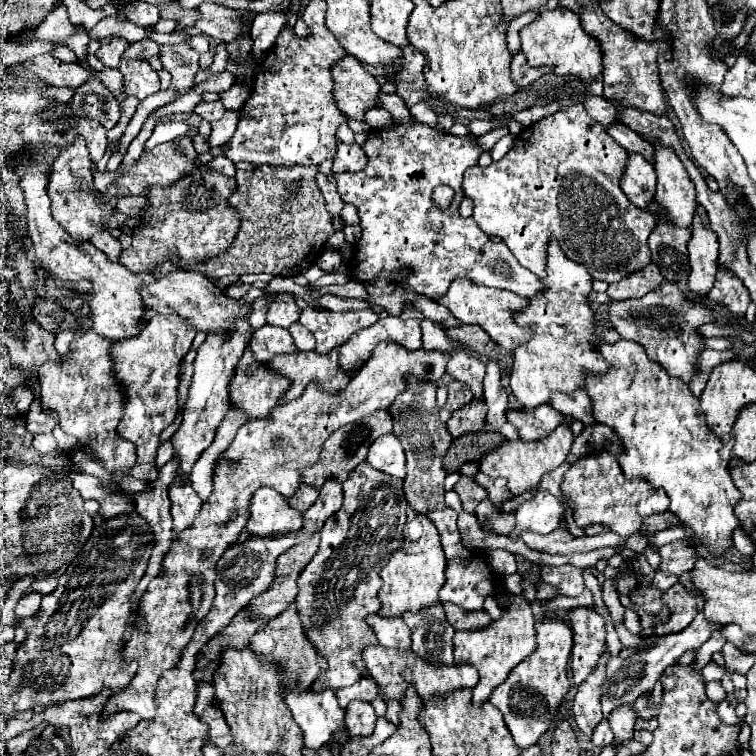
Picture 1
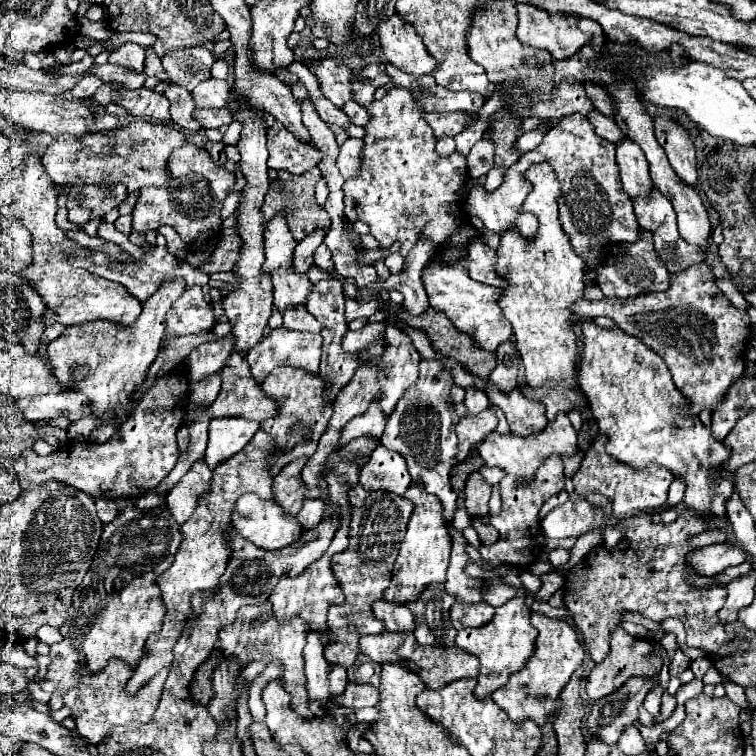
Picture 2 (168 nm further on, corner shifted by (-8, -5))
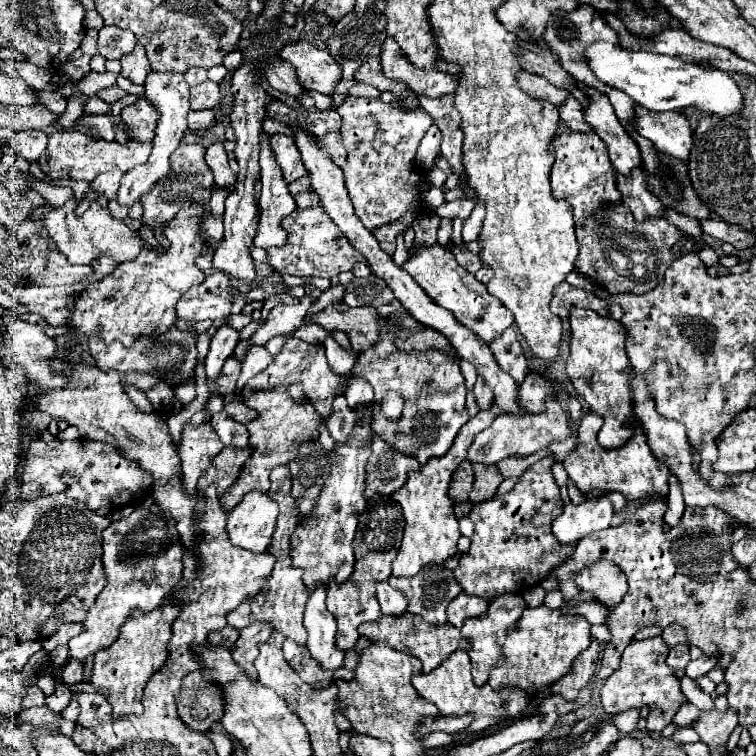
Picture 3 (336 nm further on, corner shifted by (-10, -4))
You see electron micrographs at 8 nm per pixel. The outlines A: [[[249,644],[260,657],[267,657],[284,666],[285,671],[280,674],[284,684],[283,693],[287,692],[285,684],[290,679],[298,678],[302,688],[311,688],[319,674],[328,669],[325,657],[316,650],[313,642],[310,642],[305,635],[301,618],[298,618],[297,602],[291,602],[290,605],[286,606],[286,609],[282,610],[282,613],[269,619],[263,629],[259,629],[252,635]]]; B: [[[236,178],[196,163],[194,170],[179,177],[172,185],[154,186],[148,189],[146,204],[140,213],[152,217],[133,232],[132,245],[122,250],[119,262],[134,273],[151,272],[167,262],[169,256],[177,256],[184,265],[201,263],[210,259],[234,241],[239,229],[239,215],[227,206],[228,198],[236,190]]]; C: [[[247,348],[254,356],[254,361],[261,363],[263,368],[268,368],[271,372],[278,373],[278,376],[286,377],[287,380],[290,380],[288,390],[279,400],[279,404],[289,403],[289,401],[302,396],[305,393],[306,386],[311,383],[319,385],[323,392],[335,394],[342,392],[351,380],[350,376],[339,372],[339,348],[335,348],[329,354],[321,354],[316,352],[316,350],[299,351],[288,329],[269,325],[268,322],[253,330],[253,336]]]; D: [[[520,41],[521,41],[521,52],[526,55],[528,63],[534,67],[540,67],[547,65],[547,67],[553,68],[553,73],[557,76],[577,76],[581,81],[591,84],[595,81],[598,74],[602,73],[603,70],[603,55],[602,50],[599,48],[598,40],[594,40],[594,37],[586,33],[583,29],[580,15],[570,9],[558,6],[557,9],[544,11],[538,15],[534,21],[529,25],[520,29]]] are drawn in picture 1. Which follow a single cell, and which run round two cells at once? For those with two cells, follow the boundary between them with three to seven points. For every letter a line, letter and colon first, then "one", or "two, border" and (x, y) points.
A: one
B: one
C: two, border (299, 352), (279, 353), (268, 360), (264, 360), (261, 364)
D: one

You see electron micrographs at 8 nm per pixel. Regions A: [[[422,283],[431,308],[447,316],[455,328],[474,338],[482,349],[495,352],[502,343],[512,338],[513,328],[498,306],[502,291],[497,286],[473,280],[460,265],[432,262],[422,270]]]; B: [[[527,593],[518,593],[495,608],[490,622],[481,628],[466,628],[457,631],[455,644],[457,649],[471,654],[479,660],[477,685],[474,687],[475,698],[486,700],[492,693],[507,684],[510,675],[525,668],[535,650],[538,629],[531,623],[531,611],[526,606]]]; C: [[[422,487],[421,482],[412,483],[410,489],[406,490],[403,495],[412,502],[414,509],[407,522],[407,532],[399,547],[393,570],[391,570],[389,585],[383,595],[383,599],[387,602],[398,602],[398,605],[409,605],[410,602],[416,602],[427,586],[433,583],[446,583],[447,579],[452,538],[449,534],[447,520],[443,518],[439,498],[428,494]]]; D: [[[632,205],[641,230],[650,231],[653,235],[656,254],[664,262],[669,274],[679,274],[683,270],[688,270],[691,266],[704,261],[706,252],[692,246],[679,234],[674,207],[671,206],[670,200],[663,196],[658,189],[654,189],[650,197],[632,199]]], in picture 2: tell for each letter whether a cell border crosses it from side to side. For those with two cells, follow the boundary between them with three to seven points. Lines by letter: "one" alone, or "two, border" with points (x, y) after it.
A: one
B: one
C: one
D: one

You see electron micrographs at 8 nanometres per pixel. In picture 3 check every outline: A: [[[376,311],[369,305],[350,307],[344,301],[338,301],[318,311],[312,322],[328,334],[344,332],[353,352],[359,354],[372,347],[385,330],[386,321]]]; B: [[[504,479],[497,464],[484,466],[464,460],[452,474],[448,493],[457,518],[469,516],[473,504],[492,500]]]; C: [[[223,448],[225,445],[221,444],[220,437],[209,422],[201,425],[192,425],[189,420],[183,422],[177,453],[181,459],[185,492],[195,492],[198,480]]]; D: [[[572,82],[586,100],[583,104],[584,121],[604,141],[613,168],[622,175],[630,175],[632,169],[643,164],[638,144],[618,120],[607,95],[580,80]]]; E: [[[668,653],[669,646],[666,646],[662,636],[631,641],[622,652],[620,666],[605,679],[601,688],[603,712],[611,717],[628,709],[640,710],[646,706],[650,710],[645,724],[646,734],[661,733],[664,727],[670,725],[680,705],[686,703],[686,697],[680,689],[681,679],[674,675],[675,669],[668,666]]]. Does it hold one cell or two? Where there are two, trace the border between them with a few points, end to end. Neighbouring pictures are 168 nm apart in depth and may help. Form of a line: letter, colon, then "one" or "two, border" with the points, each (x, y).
A: one
B: two, border (473, 464), (472, 471), (474, 477), (468, 494), (472, 504)
C: one
D: one
E: one

